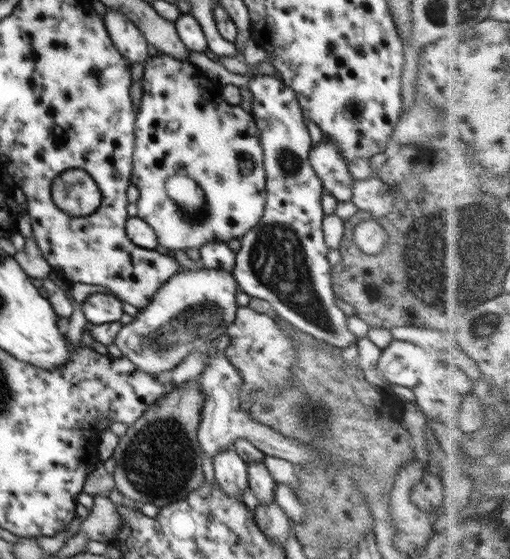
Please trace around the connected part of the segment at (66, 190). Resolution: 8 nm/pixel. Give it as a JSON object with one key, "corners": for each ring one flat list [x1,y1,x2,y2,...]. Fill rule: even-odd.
{"corners":[[82,169,66,171,64,179,56,179,51,187,52,200,70,216,90,215,101,202,101,193,95,181]]}

